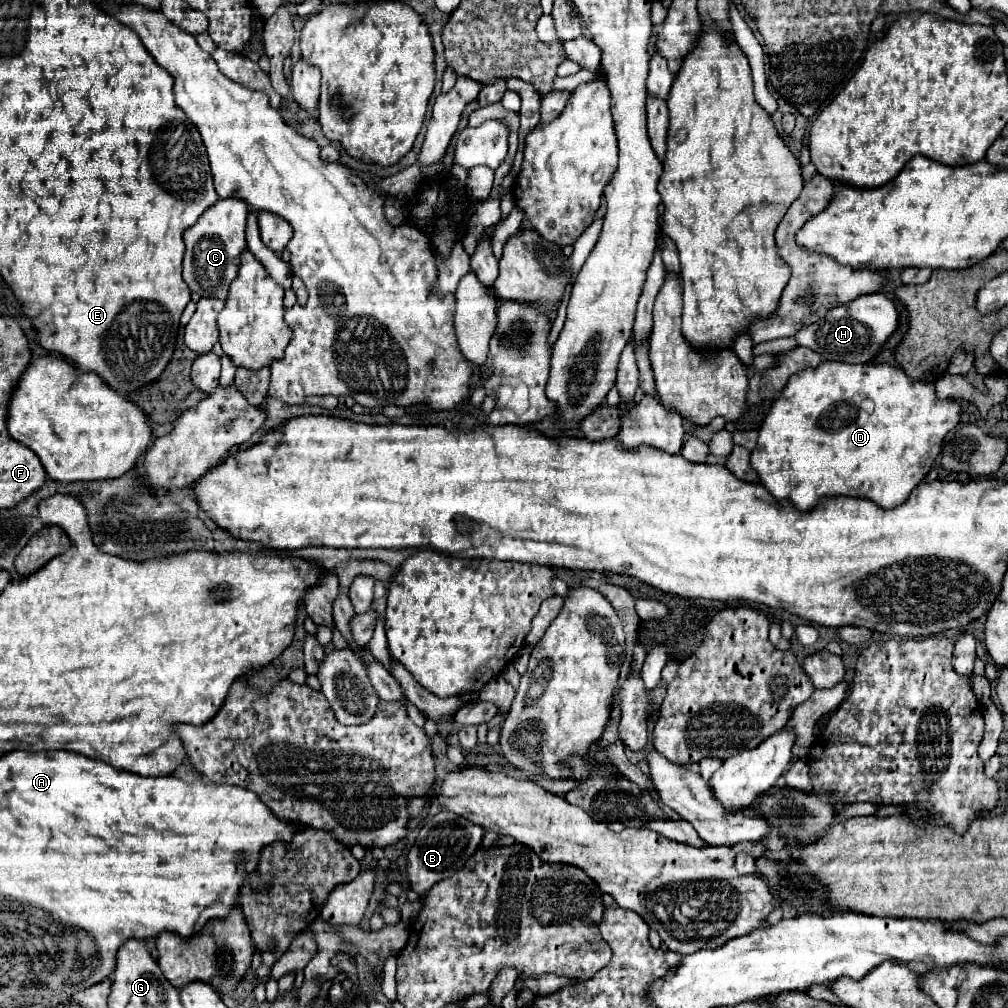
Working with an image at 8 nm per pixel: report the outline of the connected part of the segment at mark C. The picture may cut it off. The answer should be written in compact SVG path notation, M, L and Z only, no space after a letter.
M220 199L184 233L186 253L184 253L184 281L200 297L214 297L226 301L230 283L236 279L240 267L240 255L246 251L246 215L248 205L242 199Z

